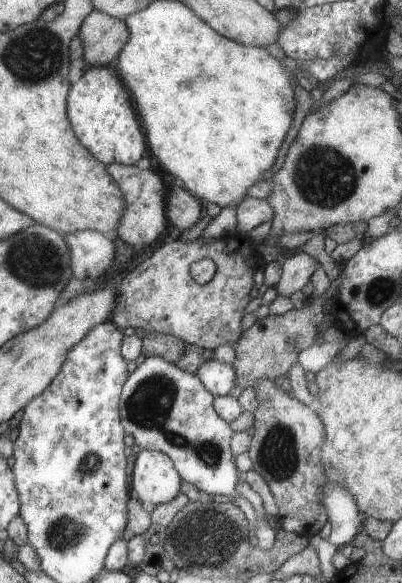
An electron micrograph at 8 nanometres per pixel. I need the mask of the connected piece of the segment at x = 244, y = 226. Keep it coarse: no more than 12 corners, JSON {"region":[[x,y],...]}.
{"region":[[244,198],[236,210],[237,233],[272,220],[267,199]]}

